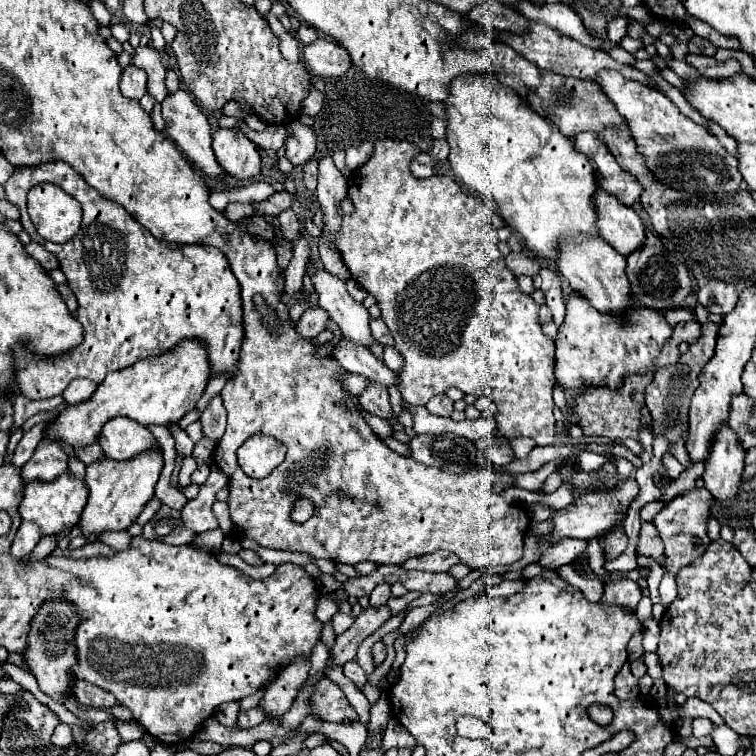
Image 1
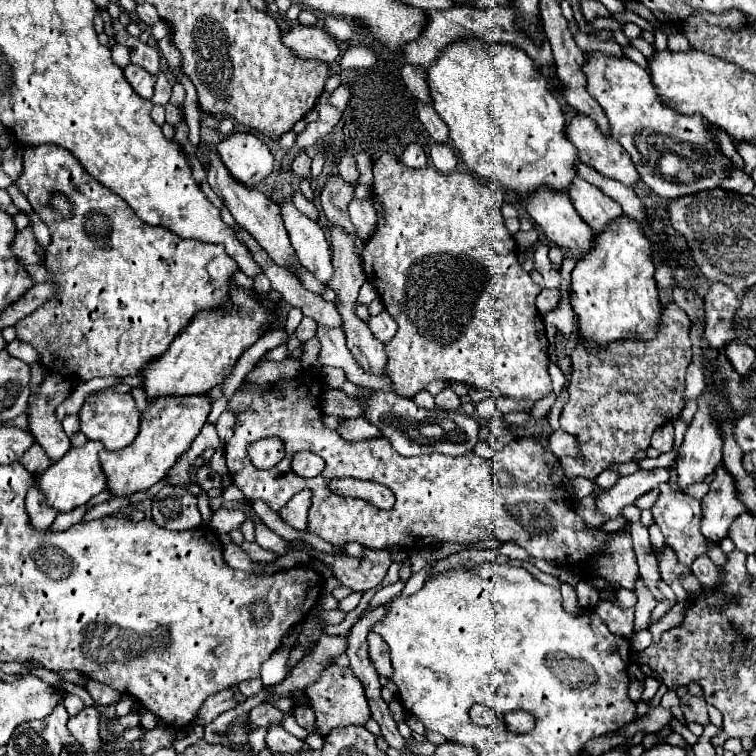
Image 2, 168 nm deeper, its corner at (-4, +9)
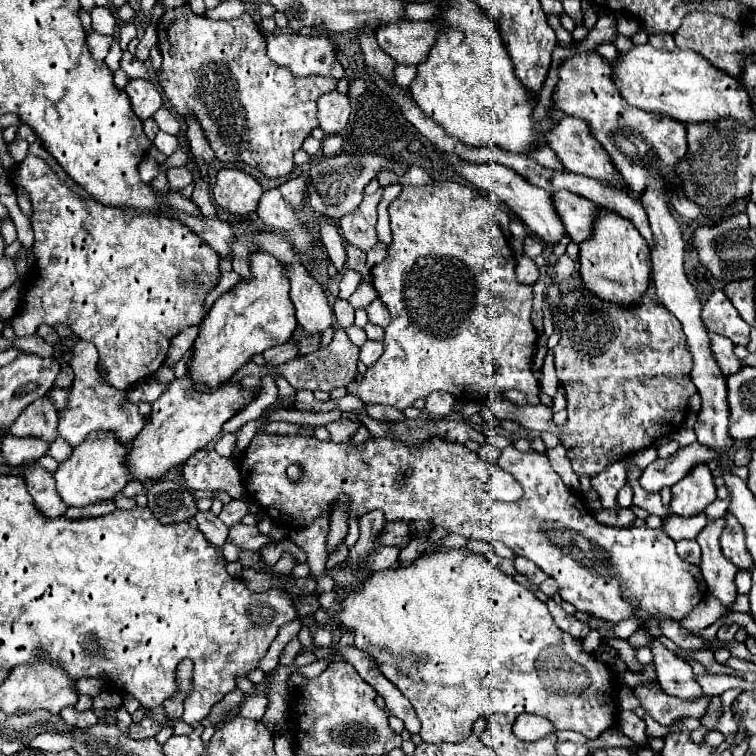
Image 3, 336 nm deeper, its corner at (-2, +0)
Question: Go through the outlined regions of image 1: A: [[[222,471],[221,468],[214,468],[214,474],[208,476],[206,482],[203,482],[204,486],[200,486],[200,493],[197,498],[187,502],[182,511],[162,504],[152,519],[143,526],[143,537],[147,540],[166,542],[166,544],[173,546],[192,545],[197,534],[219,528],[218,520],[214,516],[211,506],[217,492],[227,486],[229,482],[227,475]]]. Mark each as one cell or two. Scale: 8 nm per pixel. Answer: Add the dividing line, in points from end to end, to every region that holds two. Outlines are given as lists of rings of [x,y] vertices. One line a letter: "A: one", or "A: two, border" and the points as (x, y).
A: two, border (181, 511), (180, 516), (183, 523), (197, 533)

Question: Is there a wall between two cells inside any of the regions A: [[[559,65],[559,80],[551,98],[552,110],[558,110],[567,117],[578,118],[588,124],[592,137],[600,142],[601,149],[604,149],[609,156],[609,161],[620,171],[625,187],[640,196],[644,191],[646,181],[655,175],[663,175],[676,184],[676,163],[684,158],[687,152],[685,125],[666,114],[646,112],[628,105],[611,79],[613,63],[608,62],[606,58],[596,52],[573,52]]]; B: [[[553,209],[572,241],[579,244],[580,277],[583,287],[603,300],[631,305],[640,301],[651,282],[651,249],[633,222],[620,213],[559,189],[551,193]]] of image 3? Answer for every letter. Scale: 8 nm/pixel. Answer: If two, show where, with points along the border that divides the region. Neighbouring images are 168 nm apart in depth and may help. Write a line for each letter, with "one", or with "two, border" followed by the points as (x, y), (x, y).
A: one
B: two, border (598, 207), (591, 233), (579, 245)

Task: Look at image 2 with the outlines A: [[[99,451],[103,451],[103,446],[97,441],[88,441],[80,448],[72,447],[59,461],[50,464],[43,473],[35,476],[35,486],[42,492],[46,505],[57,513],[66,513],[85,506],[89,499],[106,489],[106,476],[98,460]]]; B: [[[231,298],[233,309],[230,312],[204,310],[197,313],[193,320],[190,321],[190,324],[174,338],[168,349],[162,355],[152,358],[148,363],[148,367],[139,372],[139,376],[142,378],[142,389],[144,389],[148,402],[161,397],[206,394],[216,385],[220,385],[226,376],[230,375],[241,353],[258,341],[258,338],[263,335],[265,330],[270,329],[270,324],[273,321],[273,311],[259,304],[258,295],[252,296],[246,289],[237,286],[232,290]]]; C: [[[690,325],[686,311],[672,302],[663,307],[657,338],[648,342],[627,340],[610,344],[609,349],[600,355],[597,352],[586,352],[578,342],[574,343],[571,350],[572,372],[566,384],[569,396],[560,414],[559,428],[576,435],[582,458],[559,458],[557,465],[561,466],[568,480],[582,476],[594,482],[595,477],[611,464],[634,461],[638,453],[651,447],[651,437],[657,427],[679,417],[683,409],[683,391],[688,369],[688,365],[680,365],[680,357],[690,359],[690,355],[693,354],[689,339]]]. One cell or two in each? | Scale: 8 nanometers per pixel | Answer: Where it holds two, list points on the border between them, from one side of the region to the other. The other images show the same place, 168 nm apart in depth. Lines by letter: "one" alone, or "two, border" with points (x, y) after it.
A: one
B: one
C: one

